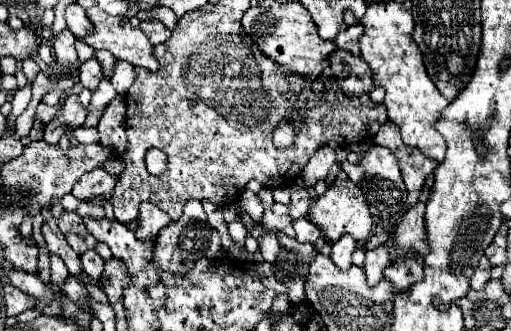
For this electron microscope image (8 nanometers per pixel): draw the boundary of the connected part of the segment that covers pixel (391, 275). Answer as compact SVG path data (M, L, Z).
M399 261L393 263L389 269L385 269L385 279L393 283L393 291L401 293L407 289L407 285L413 285L415 281L421 281L423 269L421 261Z

